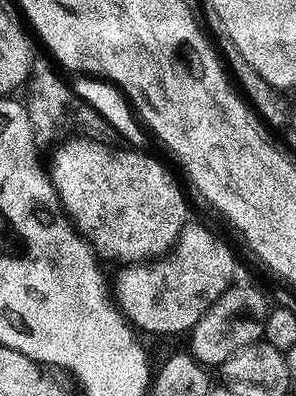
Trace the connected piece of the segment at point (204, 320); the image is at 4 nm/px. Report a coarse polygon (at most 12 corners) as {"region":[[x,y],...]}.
{"region":[[227,288],[189,333],[190,353],[221,366],[263,340],[269,303]]}

